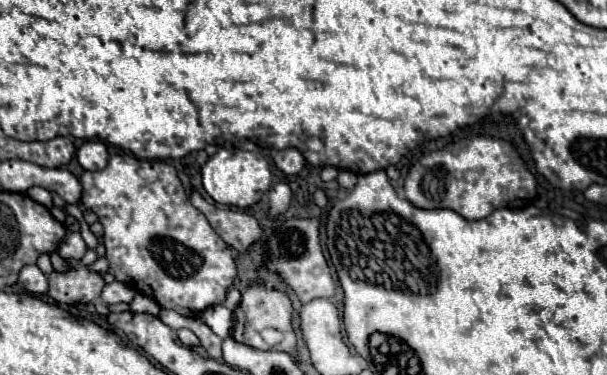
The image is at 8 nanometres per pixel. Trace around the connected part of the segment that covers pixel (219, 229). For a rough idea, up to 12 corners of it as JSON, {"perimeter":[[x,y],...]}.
{"perimeter":[[195,189],[191,203],[237,251],[261,237],[255,217],[217,209]]}

